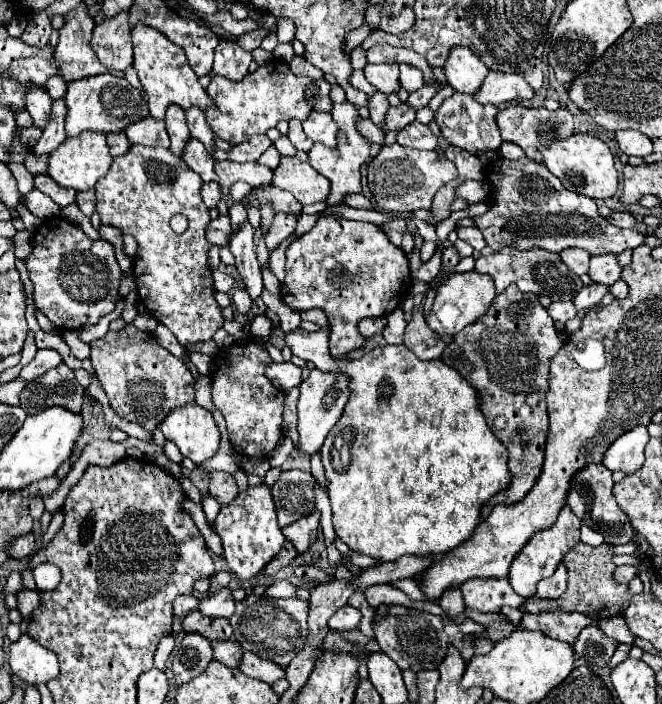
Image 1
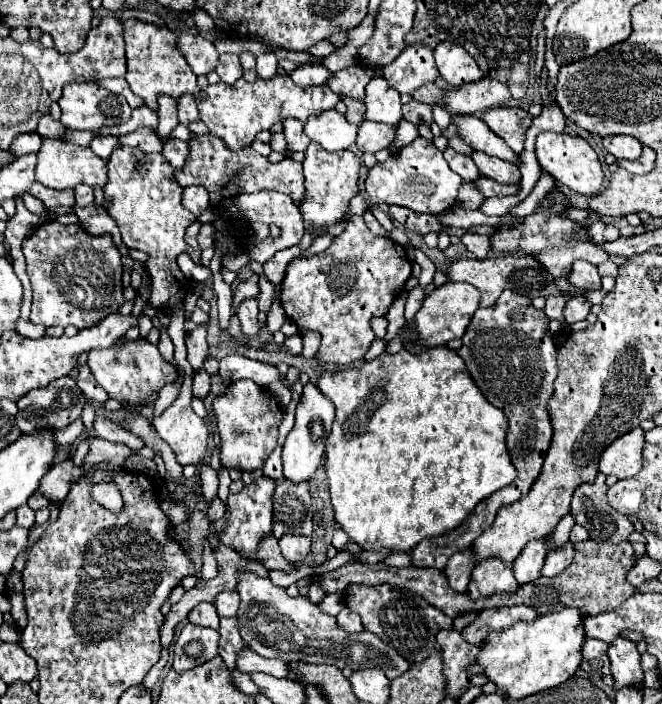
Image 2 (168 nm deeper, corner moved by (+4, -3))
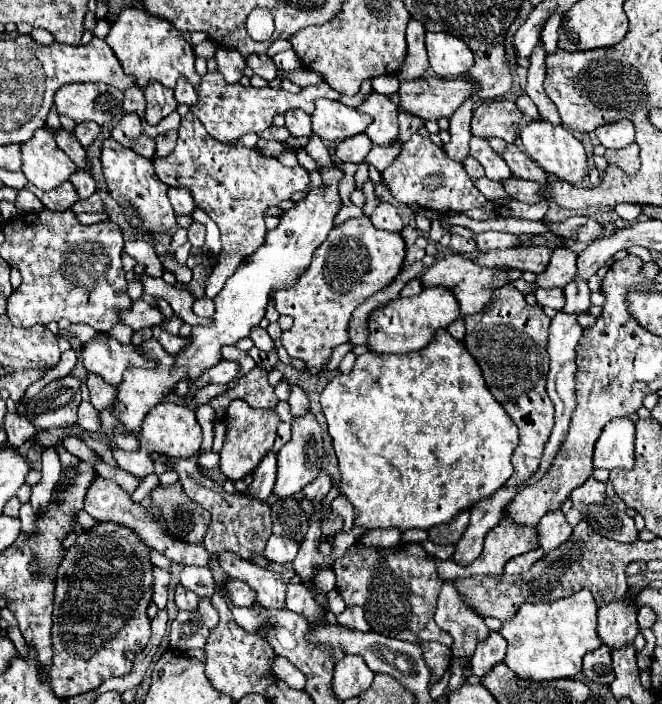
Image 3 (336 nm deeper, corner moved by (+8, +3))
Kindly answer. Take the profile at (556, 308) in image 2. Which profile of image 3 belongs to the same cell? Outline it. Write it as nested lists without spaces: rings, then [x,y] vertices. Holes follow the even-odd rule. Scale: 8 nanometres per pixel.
[[[539,288],[535,292],[535,298],[541,306],[549,306],[549,308],[555,308],[555,310],[561,310],[563,304],[565,304],[565,296],[563,296],[561,288],[549,288],[549,290]]]

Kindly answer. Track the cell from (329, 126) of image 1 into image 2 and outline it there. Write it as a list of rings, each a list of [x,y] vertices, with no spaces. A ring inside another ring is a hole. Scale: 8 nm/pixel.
[[[327,110],[323,114],[311,116],[305,122],[305,134],[321,144],[325,150],[337,152],[337,150],[345,150],[351,148],[355,144],[357,138],[357,128],[351,126],[343,114],[339,114],[337,110]]]

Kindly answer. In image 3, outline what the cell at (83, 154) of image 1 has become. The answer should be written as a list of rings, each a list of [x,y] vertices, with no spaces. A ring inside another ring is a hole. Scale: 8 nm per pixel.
[[[43,128],[37,130],[29,142],[21,144],[21,162],[25,178],[41,190],[51,190],[77,172],[69,156],[57,148],[53,134]]]

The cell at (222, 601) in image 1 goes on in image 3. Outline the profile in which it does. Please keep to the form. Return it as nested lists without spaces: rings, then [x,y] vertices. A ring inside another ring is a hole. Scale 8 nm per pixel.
[[[231,580],[227,584],[227,592],[235,606],[253,606],[255,596],[257,596],[257,594],[253,594],[253,588],[249,588],[249,584],[245,584],[241,580]]]

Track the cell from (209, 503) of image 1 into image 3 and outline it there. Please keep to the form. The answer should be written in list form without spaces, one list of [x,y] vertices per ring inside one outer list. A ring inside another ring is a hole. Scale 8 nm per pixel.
[[[185,566],[181,570],[181,584],[191,592],[195,592],[197,596],[213,594],[213,576],[209,570],[199,566]]]

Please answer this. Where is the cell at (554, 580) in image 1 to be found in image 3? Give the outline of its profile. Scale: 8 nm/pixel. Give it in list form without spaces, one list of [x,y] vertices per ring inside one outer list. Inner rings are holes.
[[[561,508],[557,512],[547,512],[539,522],[539,542],[545,552],[555,550],[563,542],[567,542],[569,536],[571,536],[571,526],[565,520]]]

